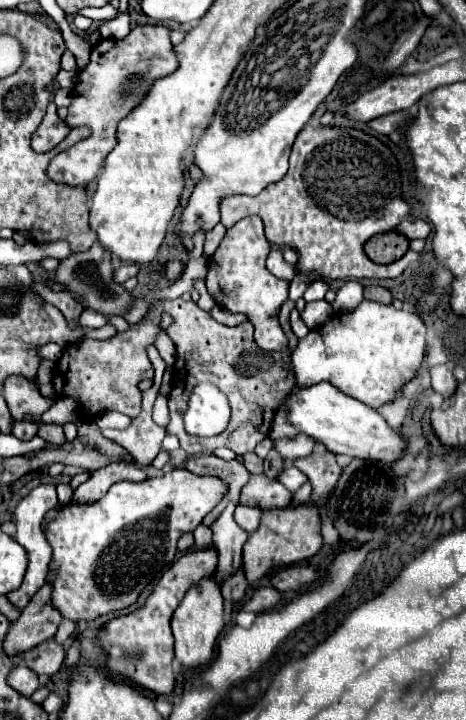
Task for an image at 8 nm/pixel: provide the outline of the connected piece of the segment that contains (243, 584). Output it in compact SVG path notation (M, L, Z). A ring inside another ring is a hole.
M238 568L236 574L232 574L230 578L224 578L220 588L222 588L222 596L226 600L230 600L232 604L240 604L244 600L244 596L246 596L246 590L250 588L250 584L244 578L244 570Z

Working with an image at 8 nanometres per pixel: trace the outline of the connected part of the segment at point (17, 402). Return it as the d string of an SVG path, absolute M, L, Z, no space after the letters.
M20 376L6 378L2 396L6 398L8 408L16 420L22 420L24 414L40 416L52 406L52 400L44 398L36 386L36 380L26 380Z

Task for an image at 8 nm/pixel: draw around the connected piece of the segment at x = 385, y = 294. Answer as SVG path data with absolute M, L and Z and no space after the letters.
M366 286L364 298L372 302L380 302L380 304L392 304L392 294L382 286Z

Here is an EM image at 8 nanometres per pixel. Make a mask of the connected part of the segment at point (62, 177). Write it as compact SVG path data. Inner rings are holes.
M136 26L122 40L102 40L100 44L96 44L92 48L90 62L88 62L86 70L80 72L78 84L74 86L74 100L72 100L72 106L68 108L68 118L66 118L66 124L70 128L80 126L80 124L90 126L92 128L92 136L82 140L82 142L78 142L78 144L74 144L74 148L66 148L64 152L56 154L52 158L52 162L50 162L48 176L52 180L66 182L66 184L90 184L90 182L94 182L98 172L100 172L100 166L102 166L106 154L110 154L114 150L114 146L116 146L118 122L128 112L132 112L132 108L136 104L140 104L144 100L148 88L152 86L152 82L156 78L172 74L176 68L178 68L178 60L176 60L172 42L170 42L170 30L164 28L164 26Z

